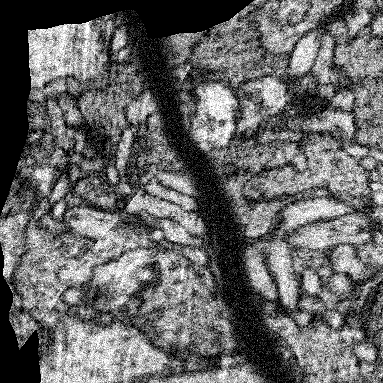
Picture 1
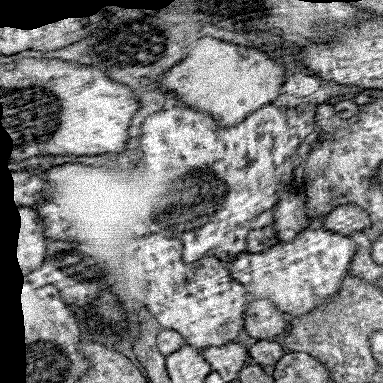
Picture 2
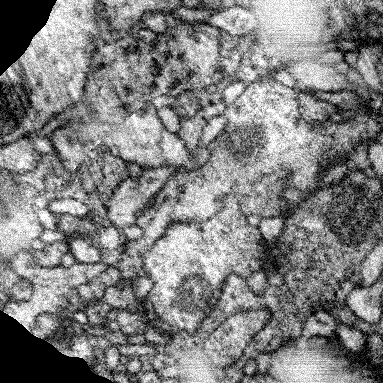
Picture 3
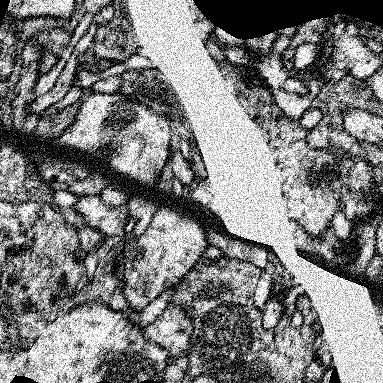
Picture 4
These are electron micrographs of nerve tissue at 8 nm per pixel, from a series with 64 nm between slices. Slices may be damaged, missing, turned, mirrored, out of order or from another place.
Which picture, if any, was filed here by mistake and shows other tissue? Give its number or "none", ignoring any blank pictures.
2

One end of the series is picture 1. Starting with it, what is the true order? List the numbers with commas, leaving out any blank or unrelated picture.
1, 4, 3

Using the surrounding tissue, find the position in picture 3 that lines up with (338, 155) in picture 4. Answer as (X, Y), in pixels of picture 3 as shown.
(207, 301)

